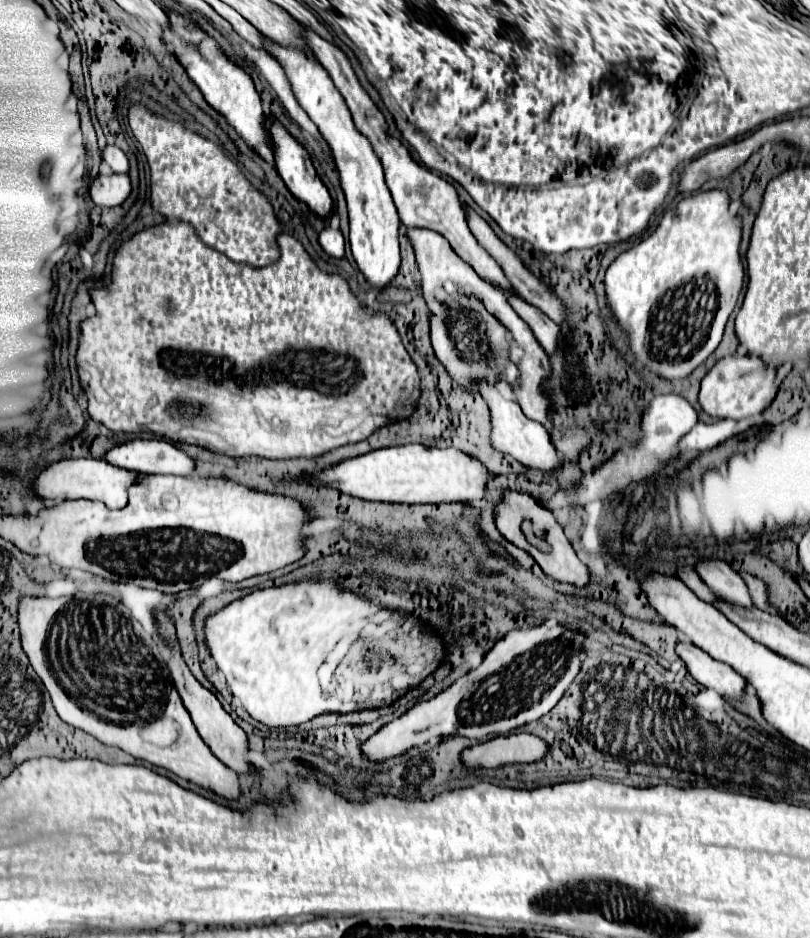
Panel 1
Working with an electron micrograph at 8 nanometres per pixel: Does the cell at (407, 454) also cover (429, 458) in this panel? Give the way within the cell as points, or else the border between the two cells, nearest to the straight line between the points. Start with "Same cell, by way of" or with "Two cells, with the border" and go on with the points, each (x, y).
Same cell, by way of (418, 460)

